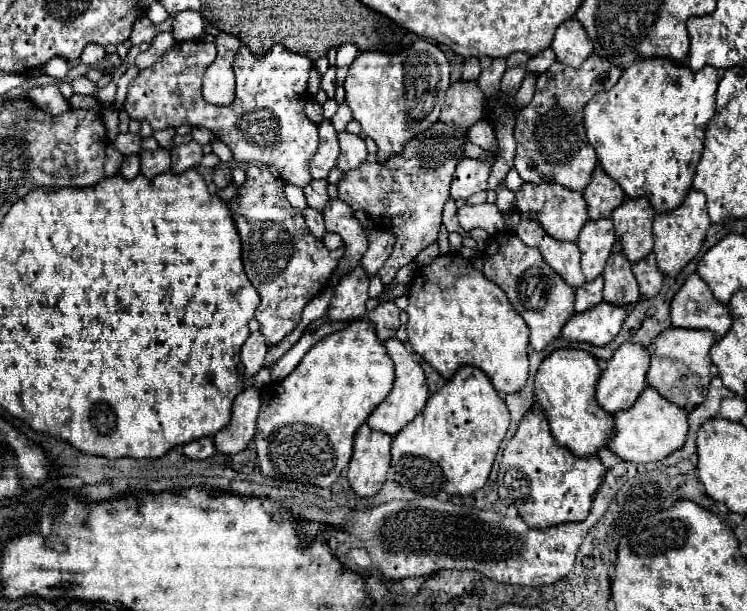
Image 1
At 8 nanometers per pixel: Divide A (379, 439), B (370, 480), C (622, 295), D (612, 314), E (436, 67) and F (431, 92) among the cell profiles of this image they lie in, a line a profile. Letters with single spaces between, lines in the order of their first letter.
A B
C
D
E F

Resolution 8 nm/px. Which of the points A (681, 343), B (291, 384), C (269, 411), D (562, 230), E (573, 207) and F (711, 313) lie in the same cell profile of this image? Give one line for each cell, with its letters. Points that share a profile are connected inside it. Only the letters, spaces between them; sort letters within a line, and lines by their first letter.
A
B C
D E
F

